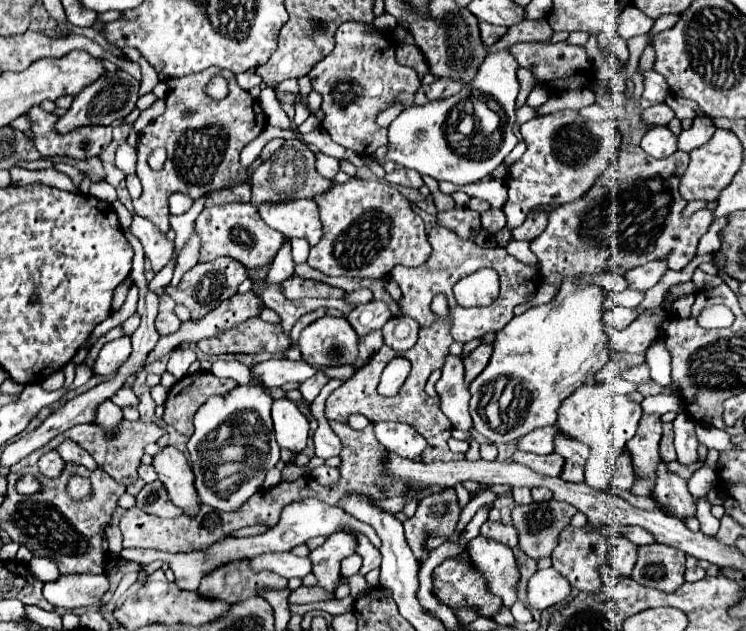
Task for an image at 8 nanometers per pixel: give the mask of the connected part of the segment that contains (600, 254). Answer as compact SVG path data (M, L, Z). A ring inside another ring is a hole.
M622 144L618 162L612 162L608 170L602 176L598 176L592 190L574 202L556 206L548 216L546 230L534 242L530 242L532 252L540 260L540 280L560 284L562 278L572 274L600 274L600 272L624 274L626 270L642 266L652 260L668 260L670 270L686 268L688 262L696 256L700 236L710 228L714 220L710 210L704 210L704 214L708 214L706 222L692 222L690 218L682 216L686 200L680 196L678 184L680 174L684 174L686 168L688 168L686 152L678 150L670 158L654 160L640 146Z

